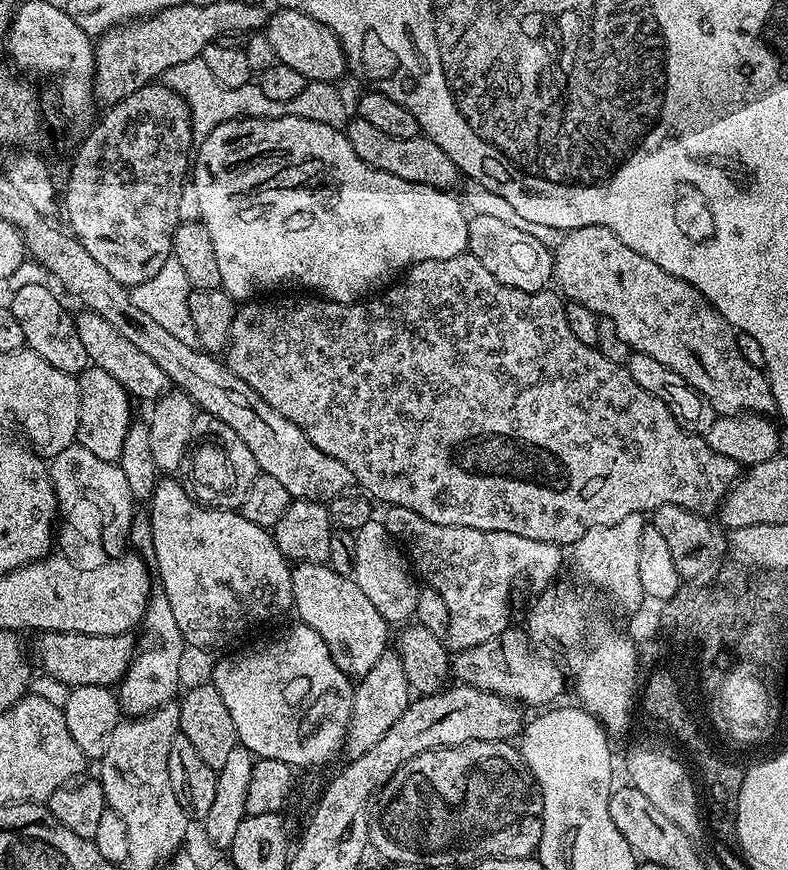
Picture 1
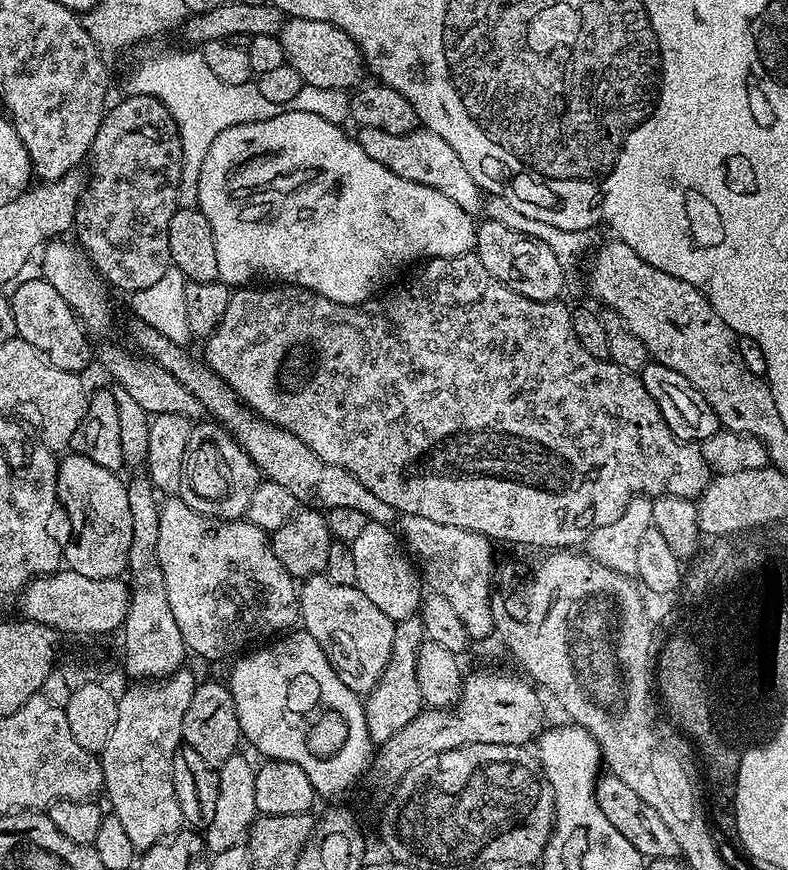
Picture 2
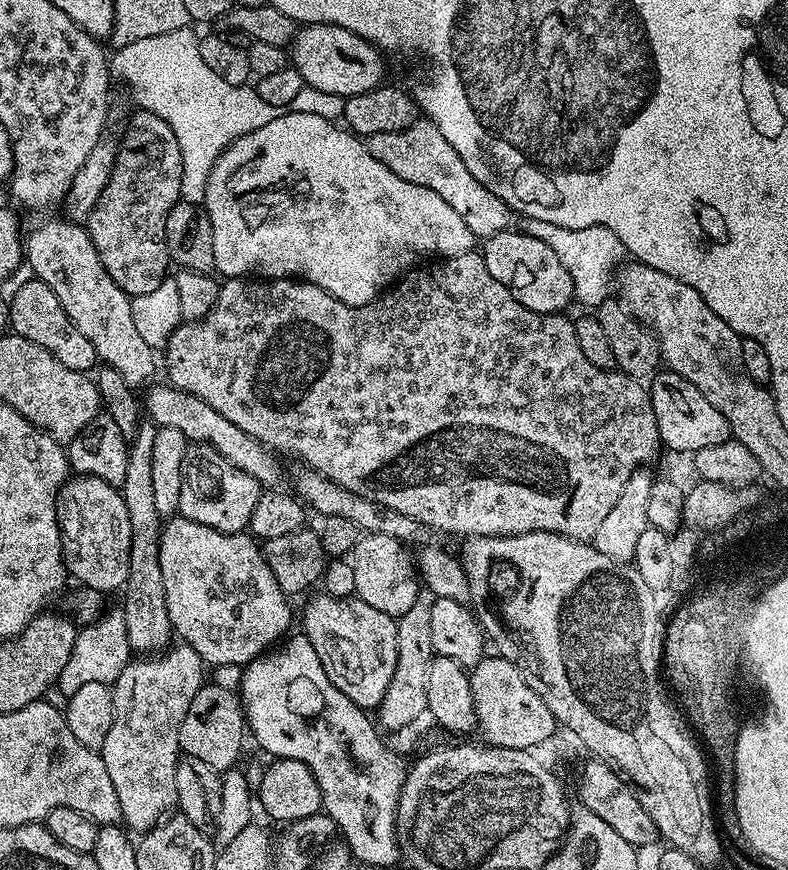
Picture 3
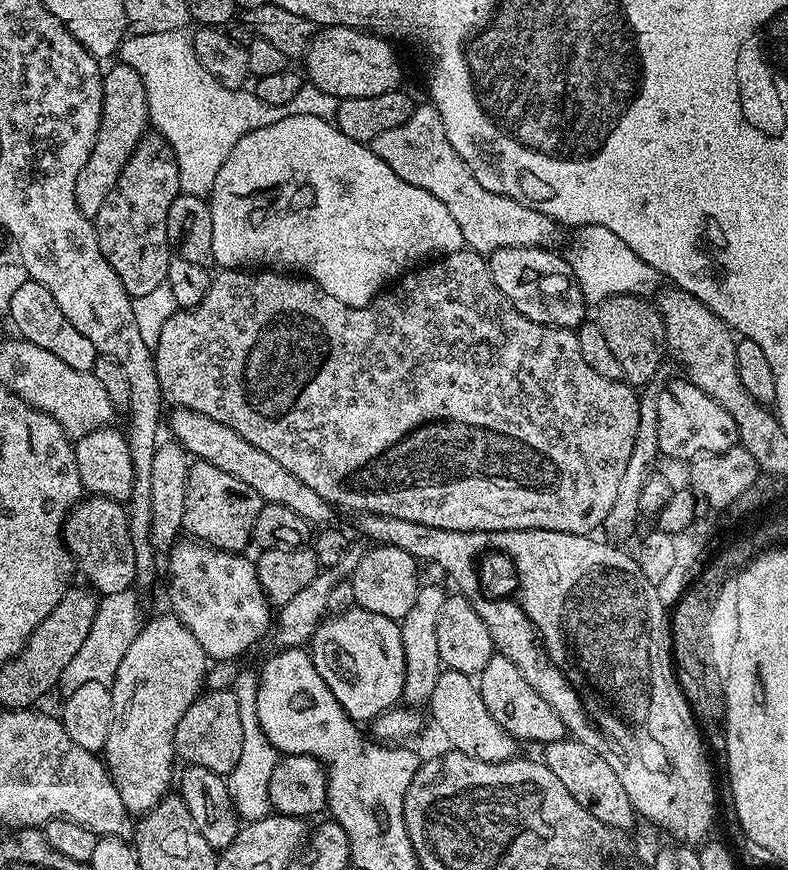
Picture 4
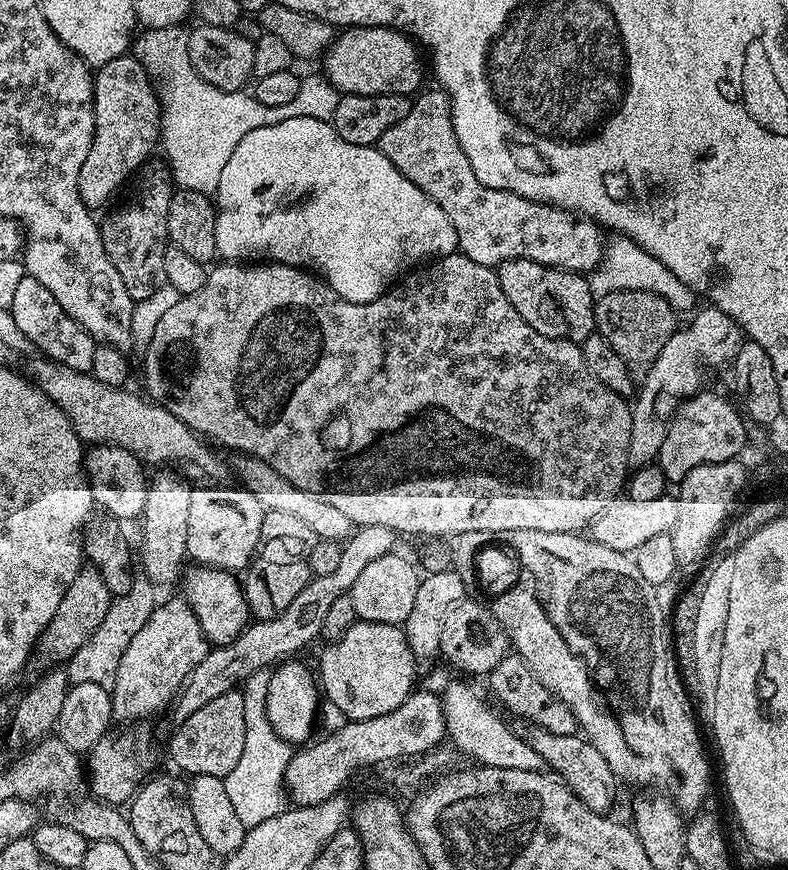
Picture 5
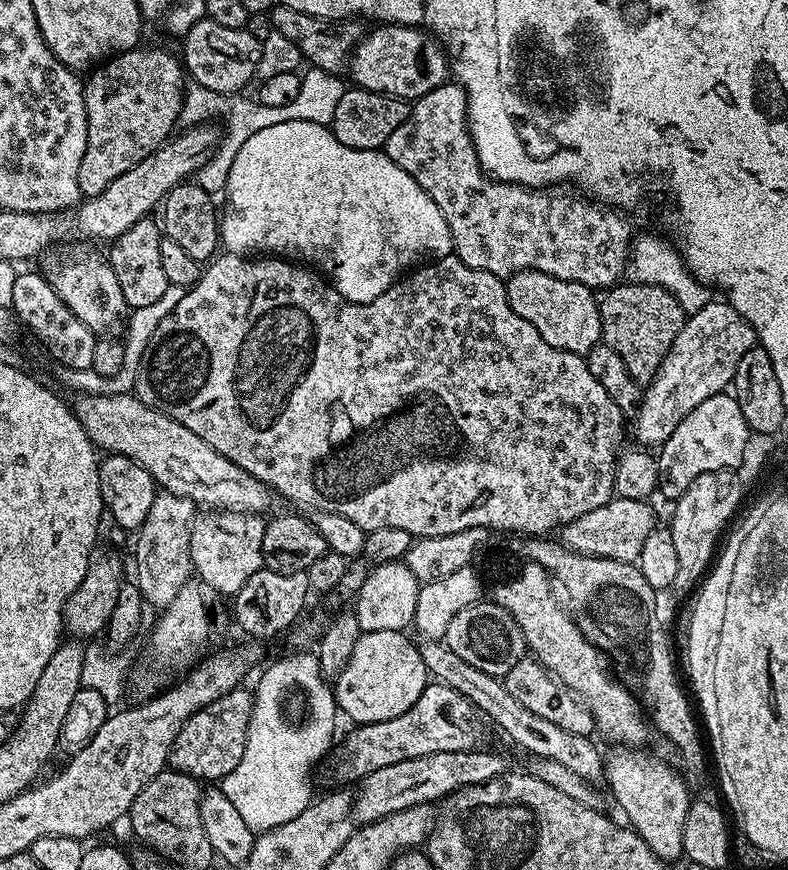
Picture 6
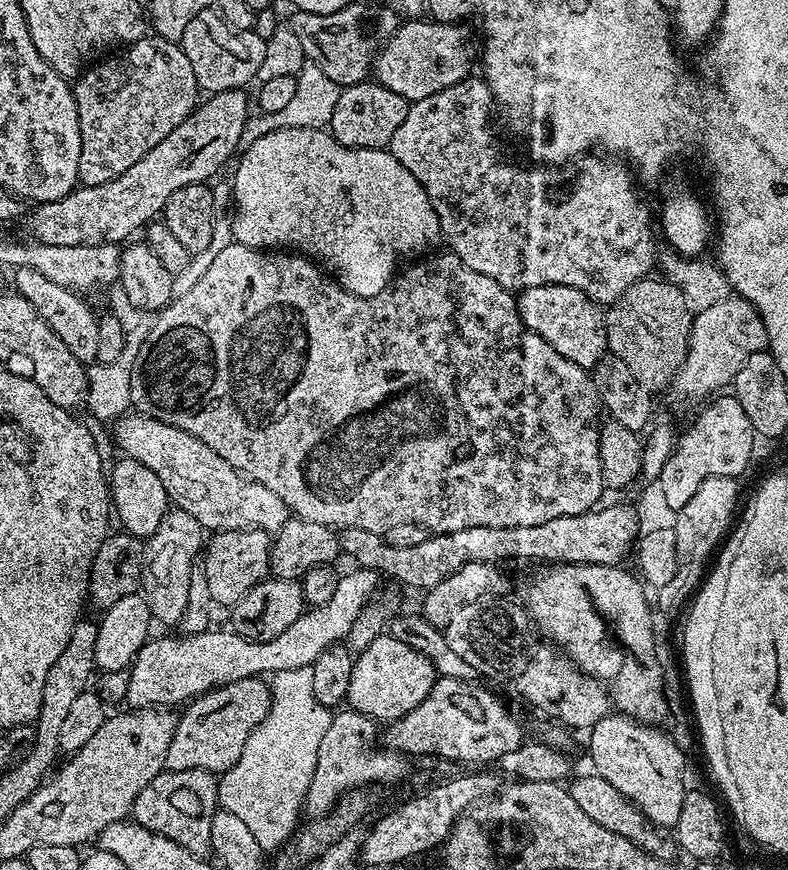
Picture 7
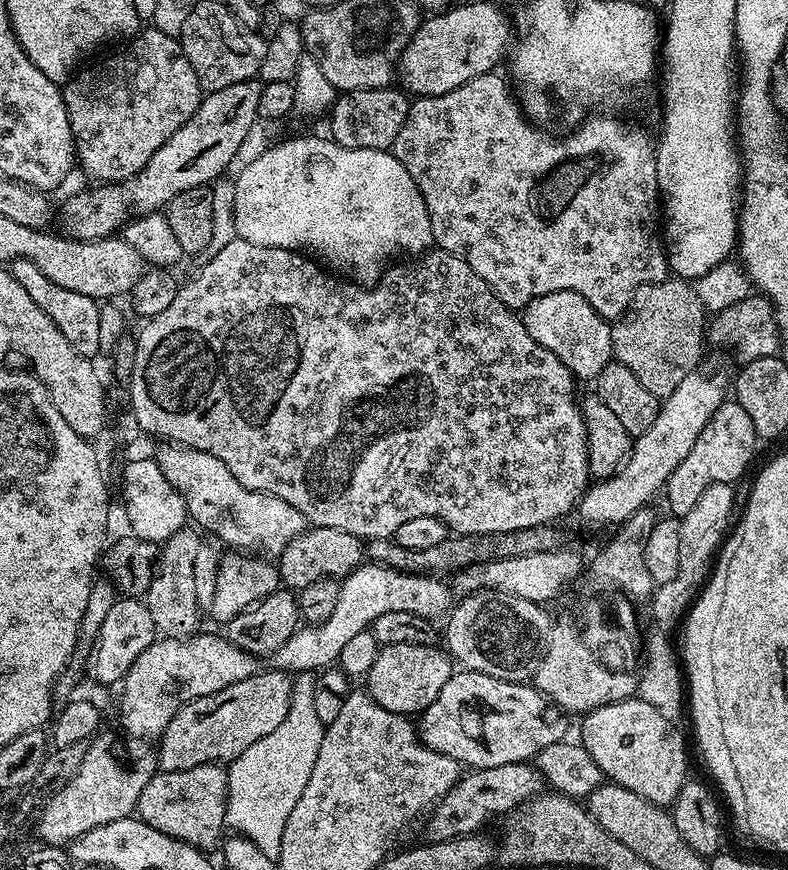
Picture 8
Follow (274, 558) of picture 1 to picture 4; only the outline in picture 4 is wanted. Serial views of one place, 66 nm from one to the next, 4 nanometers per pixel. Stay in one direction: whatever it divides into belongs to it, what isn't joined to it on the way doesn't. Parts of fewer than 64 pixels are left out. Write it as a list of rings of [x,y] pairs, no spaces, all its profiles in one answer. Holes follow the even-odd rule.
[[[191,538],[173,543],[168,554],[171,615],[178,617],[190,634],[198,638],[198,646],[202,646],[209,658],[216,662],[235,661],[235,656],[242,655],[269,635],[274,612],[258,582],[256,565],[251,559],[247,560],[247,555],[223,552]]]

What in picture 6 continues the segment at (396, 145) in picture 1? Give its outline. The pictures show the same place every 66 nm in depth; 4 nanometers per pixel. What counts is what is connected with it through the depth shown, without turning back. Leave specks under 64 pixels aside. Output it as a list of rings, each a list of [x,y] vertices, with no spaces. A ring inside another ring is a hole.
[[[439,84],[430,90],[430,94],[411,105],[406,122],[390,134],[383,146],[388,157],[402,166],[402,170],[406,170],[406,174],[410,174],[410,178],[414,178],[414,182],[418,182],[418,186],[434,198],[438,210],[442,210],[442,218],[446,218],[446,226],[450,226],[456,257],[466,262],[466,266],[486,270],[501,278],[533,268],[554,278],[573,280],[593,290],[613,287],[628,267],[628,253],[634,239],[634,231],[628,225],[629,217],[575,191],[564,192],[568,190],[560,186],[524,188],[520,184],[492,179],[478,162],[472,135],[468,132],[467,111],[468,99],[459,84]]]

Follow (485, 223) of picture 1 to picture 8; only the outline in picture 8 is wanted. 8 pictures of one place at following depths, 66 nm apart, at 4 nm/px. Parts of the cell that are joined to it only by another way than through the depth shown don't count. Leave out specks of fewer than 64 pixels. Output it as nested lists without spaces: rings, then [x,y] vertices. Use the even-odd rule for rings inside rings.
[[[570,290],[542,294],[522,309],[522,319],[526,330],[530,330],[530,338],[534,338],[534,342],[546,346],[546,350],[550,350],[550,354],[554,354],[554,358],[561,360],[572,371],[572,375],[576,377],[577,381],[595,381],[596,376],[602,374],[602,366],[613,363],[612,324],[603,316],[599,316],[594,310],[594,306],[590,306],[590,302],[586,302],[586,298],[582,298],[582,294]]]

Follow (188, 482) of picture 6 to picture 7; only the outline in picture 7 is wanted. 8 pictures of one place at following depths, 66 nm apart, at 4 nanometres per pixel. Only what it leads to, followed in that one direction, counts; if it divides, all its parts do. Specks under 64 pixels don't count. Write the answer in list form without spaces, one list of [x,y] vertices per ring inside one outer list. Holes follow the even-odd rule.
[[[132,410],[115,421],[116,444],[129,460],[150,466],[162,486],[166,486],[169,501],[175,507],[186,510],[205,530],[217,532],[242,532],[245,528],[260,528],[275,534],[290,518],[286,502],[258,482],[245,479],[226,458],[218,458],[206,442],[186,434],[178,426],[170,426],[164,420],[142,416]]]

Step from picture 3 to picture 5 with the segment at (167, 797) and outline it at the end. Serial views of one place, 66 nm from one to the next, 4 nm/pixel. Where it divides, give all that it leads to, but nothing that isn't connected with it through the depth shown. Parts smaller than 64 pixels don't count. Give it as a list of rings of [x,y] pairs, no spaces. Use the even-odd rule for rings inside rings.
[[[183,598],[157,603],[142,630],[134,635],[118,662],[117,678],[111,689],[112,715],[117,721],[148,722],[164,707],[175,701],[179,691],[188,683],[193,670],[208,656],[208,639],[200,629],[198,618]]]

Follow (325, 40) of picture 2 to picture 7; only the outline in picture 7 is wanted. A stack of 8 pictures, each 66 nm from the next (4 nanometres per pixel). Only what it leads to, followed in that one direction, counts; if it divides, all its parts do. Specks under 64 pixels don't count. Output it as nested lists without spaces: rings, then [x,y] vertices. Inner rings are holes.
[[[412,18],[401,23],[396,33],[391,36],[377,54],[374,61],[375,83],[386,86],[386,90],[394,90],[394,94],[402,94],[409,102],[430,98],[430,94],[438,94],[438,90],[446,90],[458,82],[469,79],[472,63],[478,60],[478,44],[472,41],[470,33],[456,22],[433,22],[428,18]]]

